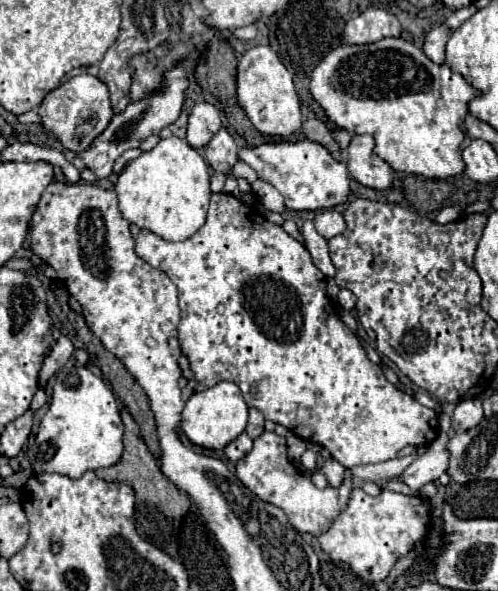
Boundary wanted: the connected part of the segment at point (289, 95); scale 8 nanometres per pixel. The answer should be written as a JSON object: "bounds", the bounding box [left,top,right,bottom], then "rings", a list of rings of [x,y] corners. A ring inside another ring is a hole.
{"bounds":[238,46,302,136],"rings":[[[254,46],[238,60],[238,102],[246,110],[256,130],[270,136],[290,136],[302,128],[300,98],[292,84],[292,74],[286,70],[278,54],[270,46]]]}

